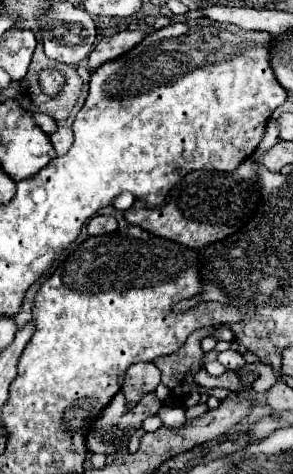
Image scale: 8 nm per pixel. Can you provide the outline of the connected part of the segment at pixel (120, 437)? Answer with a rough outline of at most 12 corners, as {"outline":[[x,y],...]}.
{"outline":[[118,393],[86,433],[90,453],[120,455],[144,419],[162,401],[148,393],[140,407],[126,409]]}

